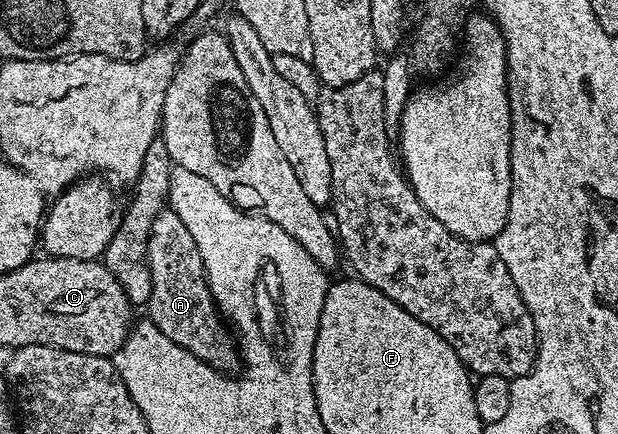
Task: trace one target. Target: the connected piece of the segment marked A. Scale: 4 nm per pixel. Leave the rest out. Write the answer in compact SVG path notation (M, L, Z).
M170 208L160 210L157 217L151 222L150 236L147 241L147 261L150 264L150 298L145 307L146 317L152 322L163 336L172 340L179 347L185 348L191 355L209 363L215 370L231 372L236 364L240 363L238 347L230 333L223 335L222 317L218 306L211 298L211 290L207 286L207 280L203 274L201 256L193 244L193 236L185 228L181 218Z

